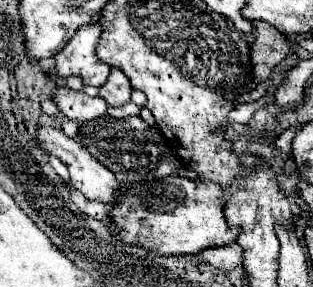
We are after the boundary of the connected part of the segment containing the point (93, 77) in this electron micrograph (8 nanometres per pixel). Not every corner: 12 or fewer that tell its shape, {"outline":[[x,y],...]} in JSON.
{"outline":[[100,24],[80,28],[54,56],[60,78],[102,86],[112,70],[96,56]]}

